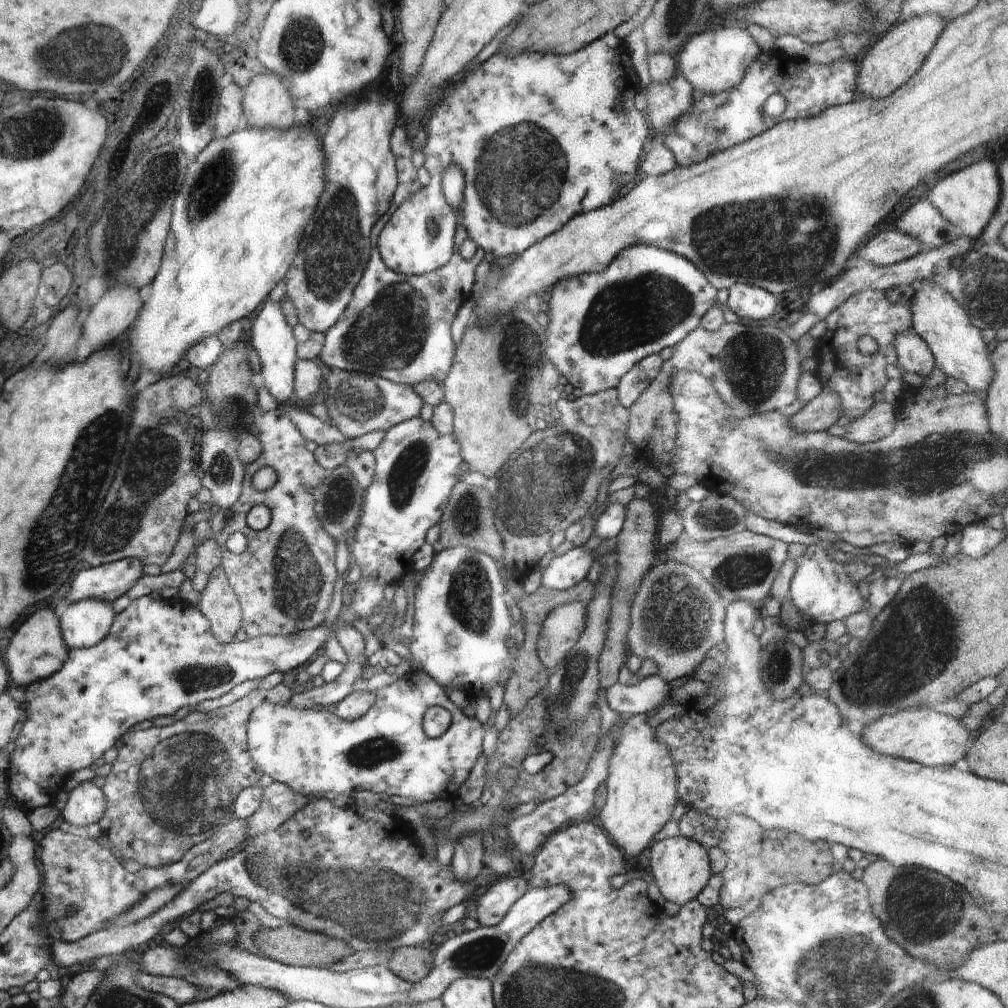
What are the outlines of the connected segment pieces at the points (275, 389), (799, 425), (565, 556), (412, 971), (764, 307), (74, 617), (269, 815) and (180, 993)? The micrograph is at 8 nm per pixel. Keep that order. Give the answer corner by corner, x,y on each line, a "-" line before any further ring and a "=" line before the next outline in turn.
268,300
258,314
252,317
251,344
257,350
261,362
263,386
280,403
286,404
294,398
294,371
297,361
297,342
293,329
288,325
280,307
281,301
=
822,389
804,408
790,417
790,425
798,432
827,431
841,417
841,400
833,390
=
583,546
555,555
544,569
541,584
552,590
571,589
586,579
592,564
598,559
592,549
=
421,945
395,948
388,958
386,966
402,980
417,983
433,967
434,952
=
736,283
729,288
726,308
737,314
742,321
760,321
774,314
776,299
777,296
763,288
=
88,598
74,601
59,617
64,642
70,649
98,645
111,630
118,613
112,602
=
273,781
262,789
263,796
258,810
246,819
247,841
286,822
309,799
280,781
=
141,972
137,981
139,985
143,986
145,989
150,989
155,993
165,994
175,999
180,1006
196,1001
195,999
201,993
196,985
193,985
186,979
179,979
176,977
149,976

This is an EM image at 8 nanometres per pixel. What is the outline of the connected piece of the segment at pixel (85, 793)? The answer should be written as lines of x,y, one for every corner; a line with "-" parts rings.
84,781
69,792
66,805
60,814
74,826
87,828
100,822
107,812
107,797
104,791
92,781

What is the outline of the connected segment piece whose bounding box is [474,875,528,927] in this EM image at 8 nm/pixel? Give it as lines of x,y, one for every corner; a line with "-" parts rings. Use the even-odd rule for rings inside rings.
506,875
494,880
484,894
478,896
474,916
482,927
496,926
511,909
512,904
528,891
522,876

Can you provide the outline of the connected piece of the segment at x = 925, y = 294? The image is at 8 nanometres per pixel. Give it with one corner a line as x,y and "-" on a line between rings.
918,282
909,292
911,300
911,328
929,346
938,366
947,377
962,380
970,389
981,392
987,390
992,380
990,348
981,336
981,330
974,326
956,299
940,285

